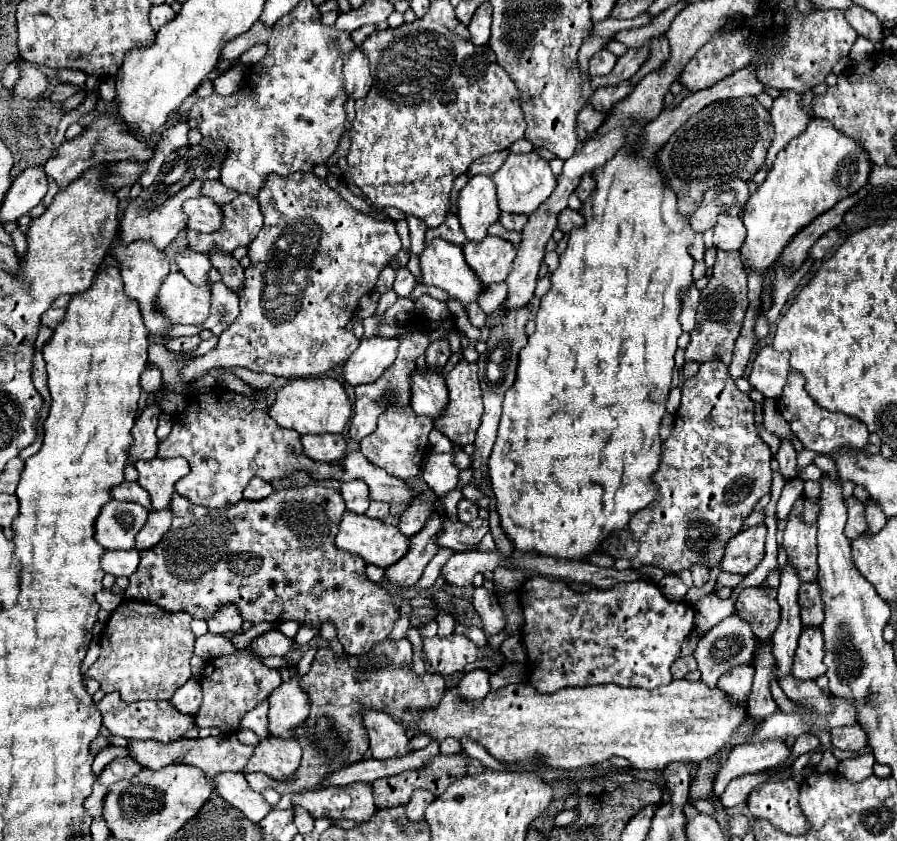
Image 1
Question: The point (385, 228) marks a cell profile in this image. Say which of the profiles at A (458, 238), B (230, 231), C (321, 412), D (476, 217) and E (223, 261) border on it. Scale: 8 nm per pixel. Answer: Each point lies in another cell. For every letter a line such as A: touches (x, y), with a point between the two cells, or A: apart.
A: apart
B: touches (263, 220)
C: touches (306, 377)
D: apart
E: touches (244, 282)

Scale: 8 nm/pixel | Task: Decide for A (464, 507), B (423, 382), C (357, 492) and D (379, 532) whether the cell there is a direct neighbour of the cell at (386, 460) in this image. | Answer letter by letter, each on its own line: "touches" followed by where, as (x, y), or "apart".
A: apart
B: touches (420, 415)
C: apart
D: apart

